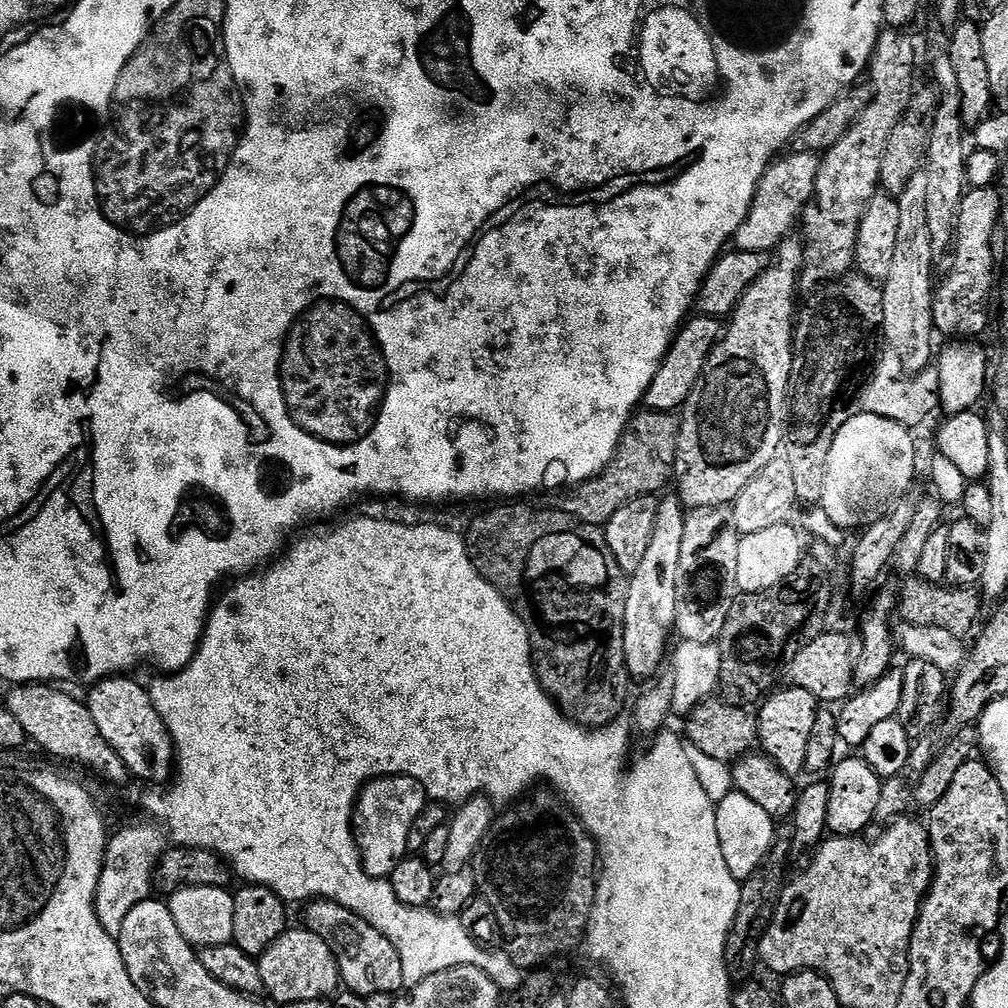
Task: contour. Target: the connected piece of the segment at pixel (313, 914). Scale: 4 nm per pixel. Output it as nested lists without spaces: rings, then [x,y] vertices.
[[[315,899],[307,905],[304,912],[303,927],[309,932],[318,934],[326,946],[334,954],[338,962],[338,970],[343,987],[350,992],[356,992],[365,998],[383,992],[399,993],[405,987],[402,974],[402,958],[398,958],[398,950],[370,922],[358,918],[346,906],[335,904],[332,900]]]

